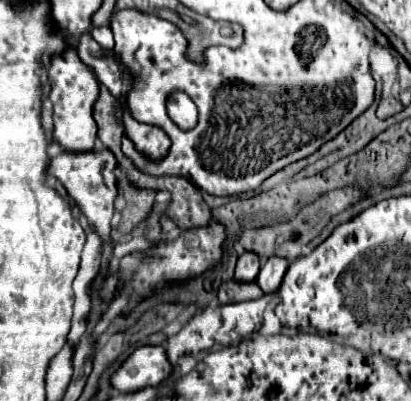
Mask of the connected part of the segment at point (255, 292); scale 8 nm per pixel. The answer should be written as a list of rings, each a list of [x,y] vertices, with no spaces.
[[[225,281],[221,283],[219,291],[217,291],[217,297],[219,297],[219,303],[235,303],[235,301],[247,301],[247,299],[257,299],[261,297],[263,291],[261,287],[255,283],[255,281],[249,281],[249,283],[243,283],[243,281]]]

